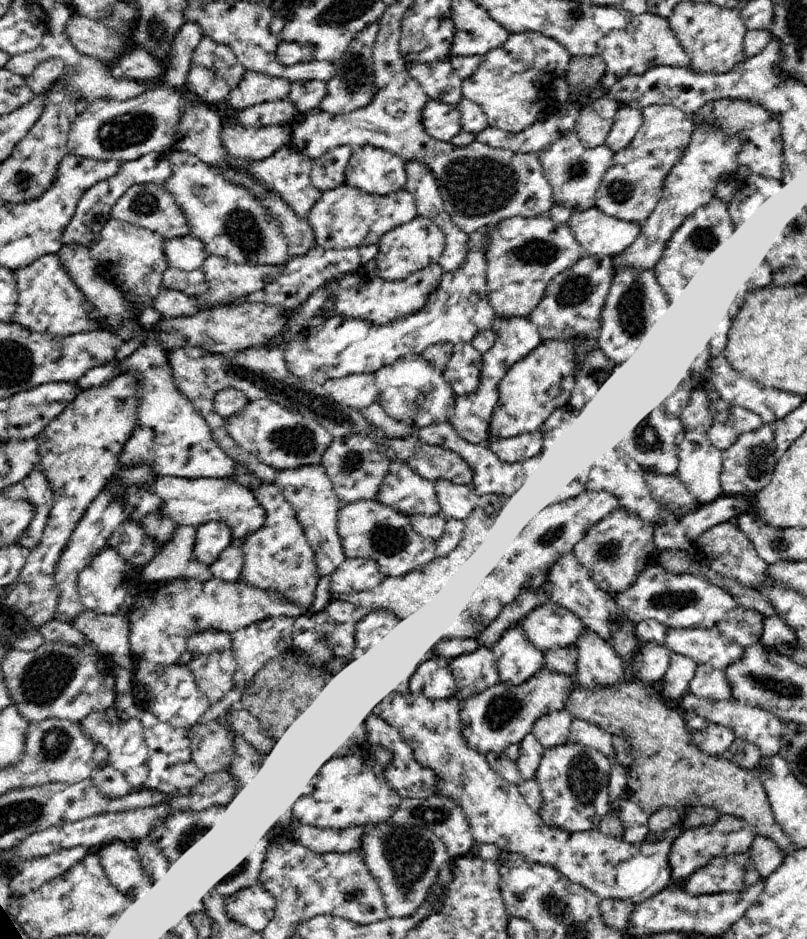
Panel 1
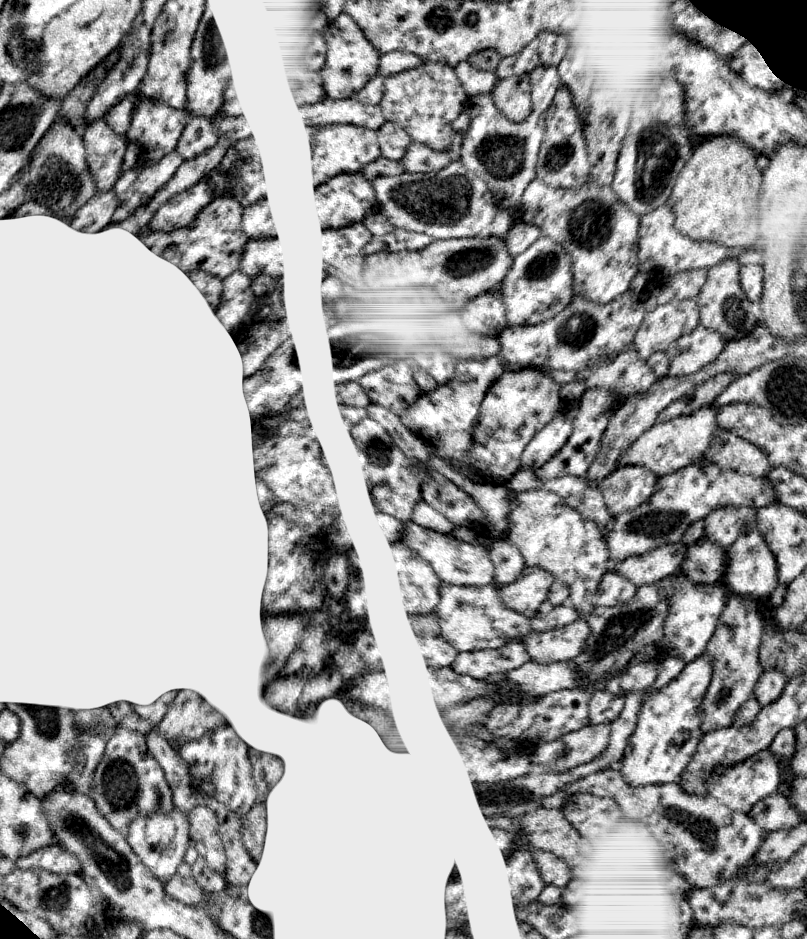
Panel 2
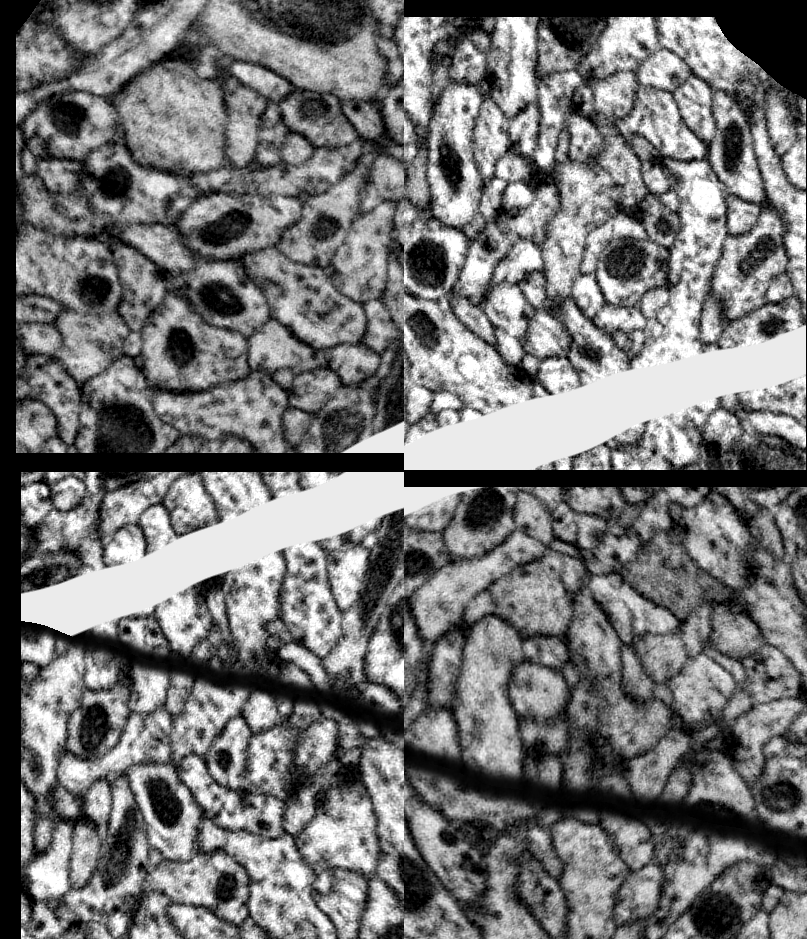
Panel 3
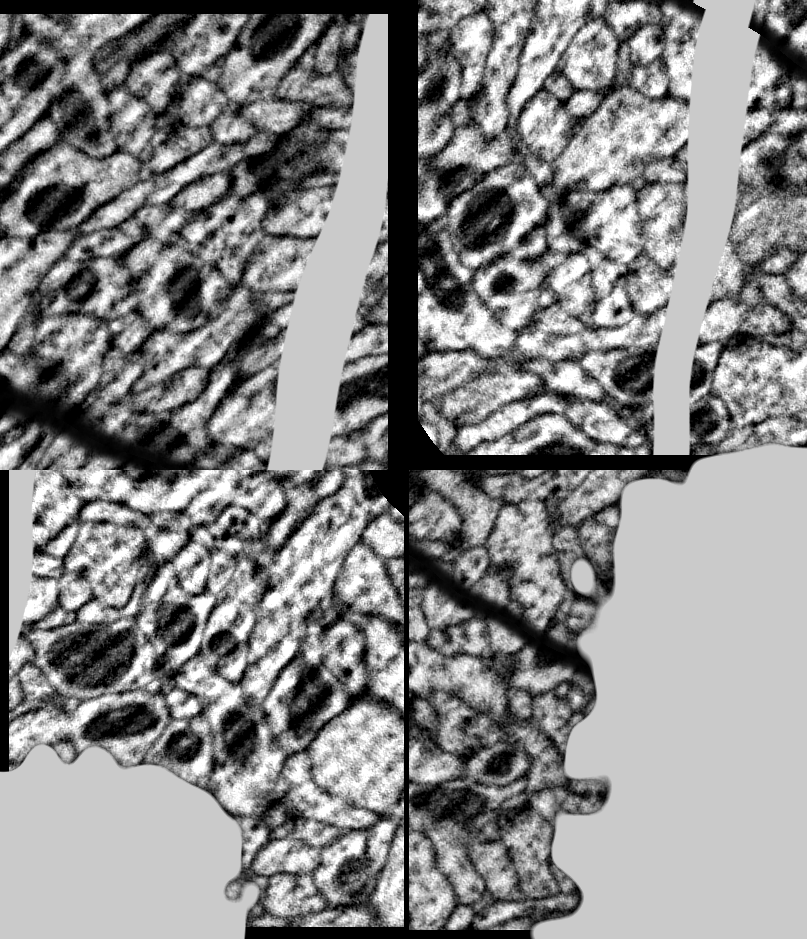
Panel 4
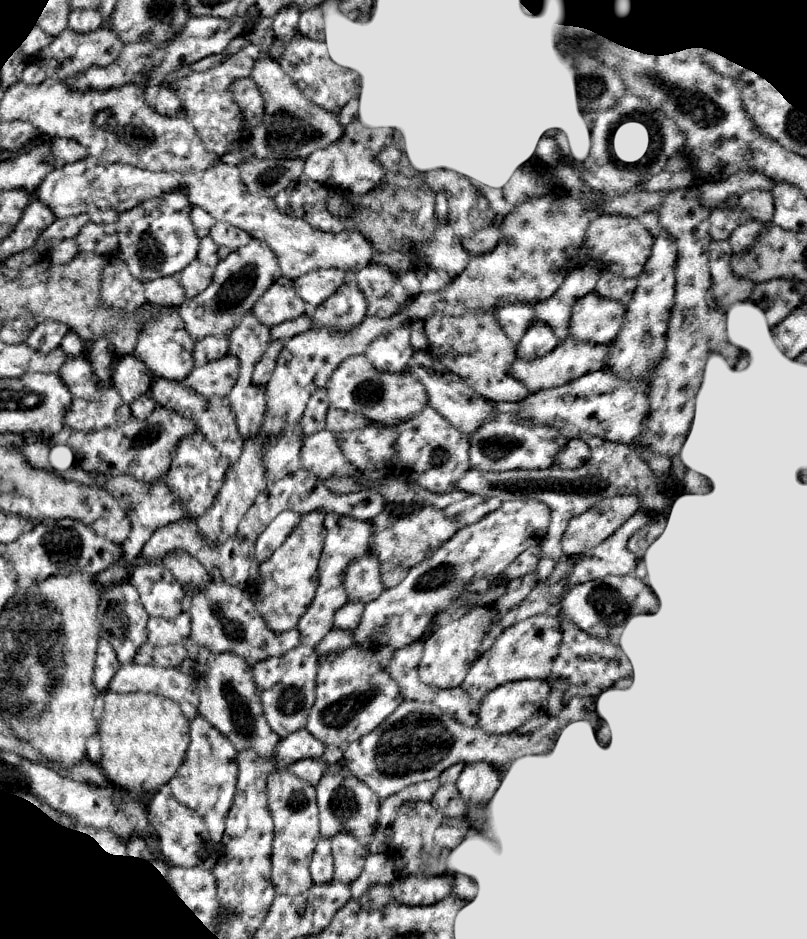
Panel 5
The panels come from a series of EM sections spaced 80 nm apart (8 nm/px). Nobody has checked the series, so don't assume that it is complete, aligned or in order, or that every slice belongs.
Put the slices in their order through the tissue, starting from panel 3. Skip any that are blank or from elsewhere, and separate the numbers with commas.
3, 1, 5, 4, 2

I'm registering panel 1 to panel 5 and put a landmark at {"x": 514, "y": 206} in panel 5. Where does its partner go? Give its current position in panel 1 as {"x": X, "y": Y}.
{"x": 170, "y": 662}

